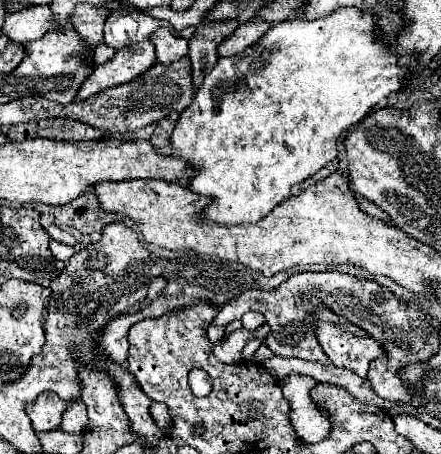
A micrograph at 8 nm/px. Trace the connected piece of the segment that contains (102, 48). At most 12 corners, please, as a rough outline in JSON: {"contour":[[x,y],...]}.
{"contour":[[106,43],[93,50],[93,63],[98,66],[110,60],[116,50]]}

